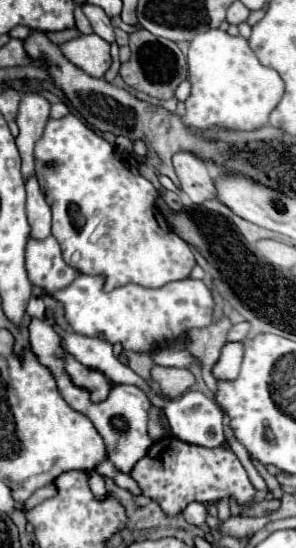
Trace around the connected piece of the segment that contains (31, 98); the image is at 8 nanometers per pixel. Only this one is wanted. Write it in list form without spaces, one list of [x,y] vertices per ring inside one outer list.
[[[28,93],[20,99],[16,125],[20,129],[16,137],[16,147],[22,157],[22,177],[28,181],[34,175],[34,145],[42,137],[44,125],[50,119],[50,103],[36,95]]]

